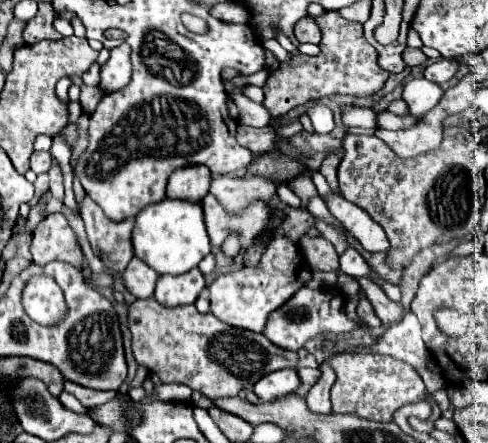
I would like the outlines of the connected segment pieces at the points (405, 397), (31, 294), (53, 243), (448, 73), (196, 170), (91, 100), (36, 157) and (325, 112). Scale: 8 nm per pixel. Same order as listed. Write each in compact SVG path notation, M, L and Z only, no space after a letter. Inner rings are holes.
M333 354L329 358L337 380L331 386L331 402L335 414L357 414L375 422L391 422L393 414L413 402L421 402L427 396L427 388L417 370L393 356L385 354Z
M33 276L23 292L23 306L27 314L45 326L59 322L65 316L65 300L61 288L53 278Z
M53 212L43 222L39 222L31 238L31 254L33 262L39 266L59 260L83 270L81 244L61 212Z
M441 58L437 62L431 62L427 68L425 68L425 78L431 80L431 82L437 82L437 84L443 84L443 82L449 82L459 66L461 66L461 60L463 58Z
M187 166L169 176L167 196L199 202L209 192L211 170L207 166Z
M81 84L81 96L79 96L79 102L81 102L81 108L83 108L87 114L91 114L91 112L97 108L101 96L103 96L101 88Z
M33 152L31 154L31 170L35 174L47 172L51 168L51 154L49 152Z
M316 104L307 112L316 133L329 134L335 127L333 112L323 104Z

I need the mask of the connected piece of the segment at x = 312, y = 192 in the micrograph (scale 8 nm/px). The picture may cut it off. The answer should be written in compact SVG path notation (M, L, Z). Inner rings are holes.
M297 178L289 184L293 188L293 192L299 196L301 200L301 208L305 208L305 200L309 200L311 196L317 196L317 188L309 178Z

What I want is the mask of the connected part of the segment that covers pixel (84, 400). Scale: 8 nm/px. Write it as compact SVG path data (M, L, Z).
M65 382L65 390L71 392L85 408L93 408L93 406L101 406L105 402L109 402L117 392L115 390L89 390L85 386L77 386L73 382Z

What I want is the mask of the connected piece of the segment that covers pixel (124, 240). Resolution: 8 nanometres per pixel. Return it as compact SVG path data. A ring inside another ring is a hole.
M89 196L81 200L81 218L85 222L89 242L93 244L93 248L99 248L105 266L115 272L125 270L125 266L133 258L131 232L135 218L113 222L105 218L103 210Z

